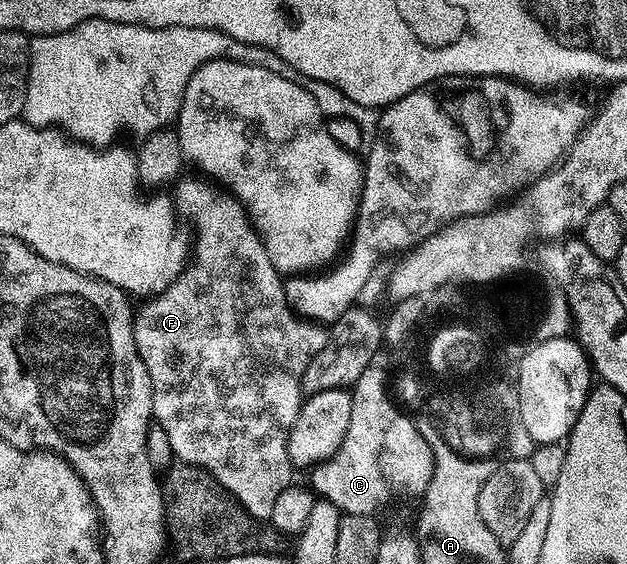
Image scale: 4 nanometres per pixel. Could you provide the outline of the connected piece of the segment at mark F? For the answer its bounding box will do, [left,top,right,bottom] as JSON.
[133,176,329,519]

